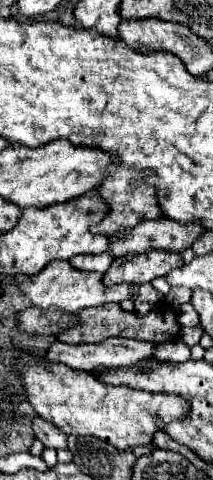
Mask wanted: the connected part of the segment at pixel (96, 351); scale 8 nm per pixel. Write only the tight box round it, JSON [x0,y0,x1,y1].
[46,338,156,370]

